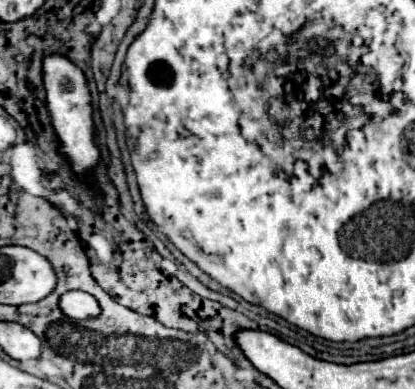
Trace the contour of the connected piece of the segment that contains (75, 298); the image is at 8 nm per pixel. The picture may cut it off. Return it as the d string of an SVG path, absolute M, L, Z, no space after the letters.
M71 291L65 293L59 301L63 313L67 313L73 319L93 319L101 313L101 307L97 299L85 291Z

